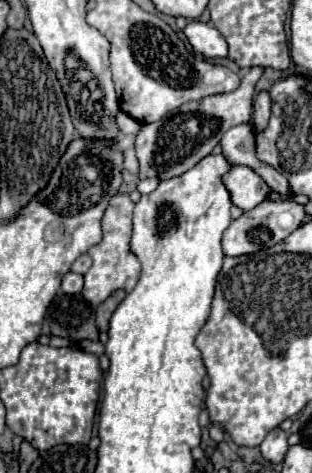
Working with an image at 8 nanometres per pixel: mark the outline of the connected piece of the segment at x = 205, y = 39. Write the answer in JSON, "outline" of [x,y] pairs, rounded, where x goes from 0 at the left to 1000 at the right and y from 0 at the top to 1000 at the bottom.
{"outline":[[[615,42],[590,59],[590,72],[615,93],[615,101],[667,123],[718,123],[731,114],[724,80],[705,72],[705,63],[679,47]]]}

